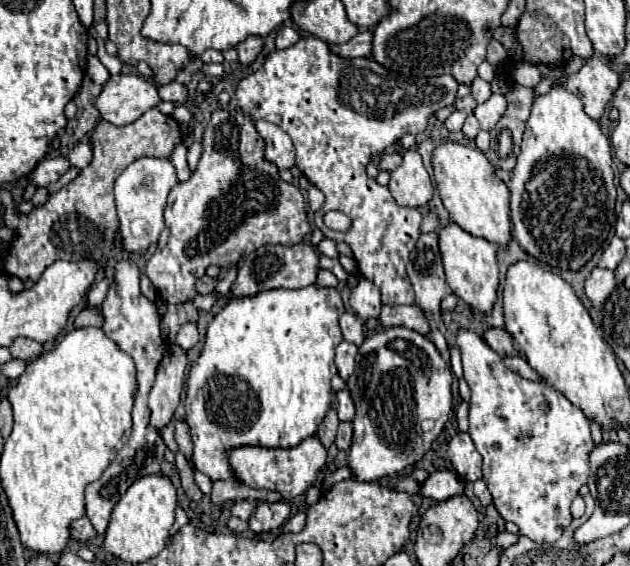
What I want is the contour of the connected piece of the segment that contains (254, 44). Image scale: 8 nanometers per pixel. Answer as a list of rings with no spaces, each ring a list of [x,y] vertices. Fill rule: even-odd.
[[[252,35],[248,39],[244,39],[242,43],[236,45],[236,51],[238,51],[238,59],[242,65],[250,65],[256,55],[262,51],[262,45],[264,45],[264,39],[258,37],[258,35]]]

